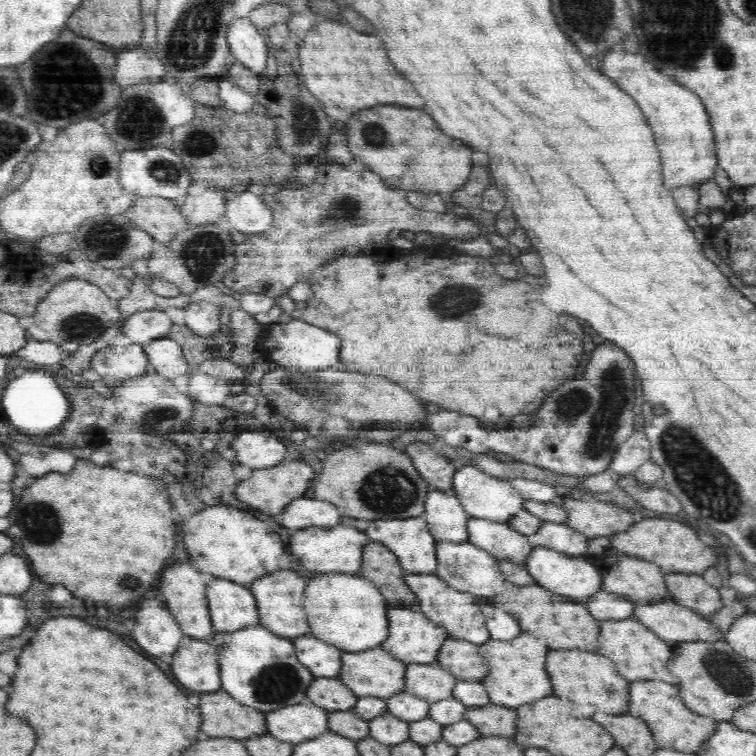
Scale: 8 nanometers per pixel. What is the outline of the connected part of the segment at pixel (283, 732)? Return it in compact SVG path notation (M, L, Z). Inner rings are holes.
M313 703L285 706L272 714L266 714L266 726L270 735L278 740L302 742L328 732L326 730L328 712Z

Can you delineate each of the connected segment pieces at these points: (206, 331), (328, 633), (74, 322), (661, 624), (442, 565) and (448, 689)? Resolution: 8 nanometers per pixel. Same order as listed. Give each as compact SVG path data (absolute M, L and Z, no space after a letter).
M204 300L188 304L185 309L185 325L200 336L218 333L222 327L221 307Z
M320 574L308 582L303 607L308 616L310 632L322 642L342 644L340 650L360 652L386 640L389 620L386 618L384 596L378 587L358 574Z
M68 279L54 285L37 304L27 334L34 340L50 341L58 345L70 341L85 344L96 340L106 329L120 322L121 312L117 302L111 301L100 287L88 281Z
M674 602L636 604L632 618L654 630L660 638L670 642L724 640L724 632L714 626L708 618L686 606Z
M439 541L435 546L437 567L435 574L455 590L478 594L483 599L490 598L502 590L501 585L506 581L501 573L498 559L488 554L475 544L466 542Z
M437 661L428 663L408 663L405 670L406 688L404 692L413 694L418 698L425 698L428 702L438 702L445 698L452 697L455 684L458 679L452 676L450 672L444 670Z

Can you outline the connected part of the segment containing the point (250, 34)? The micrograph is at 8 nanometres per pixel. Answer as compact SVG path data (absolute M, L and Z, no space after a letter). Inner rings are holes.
M234 18L226 26L231 60L243 64L261 78L266 75L268 50L265 38L249 18Z

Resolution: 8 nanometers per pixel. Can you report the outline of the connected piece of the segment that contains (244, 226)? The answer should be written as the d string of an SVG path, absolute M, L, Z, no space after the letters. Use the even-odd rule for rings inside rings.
M243 191L238 193L238 196L232 194L224 221L227 226L232 226L238 232L244 232L249 236L268 230L273 221L273 212L269 202L266 202L266 197Z

